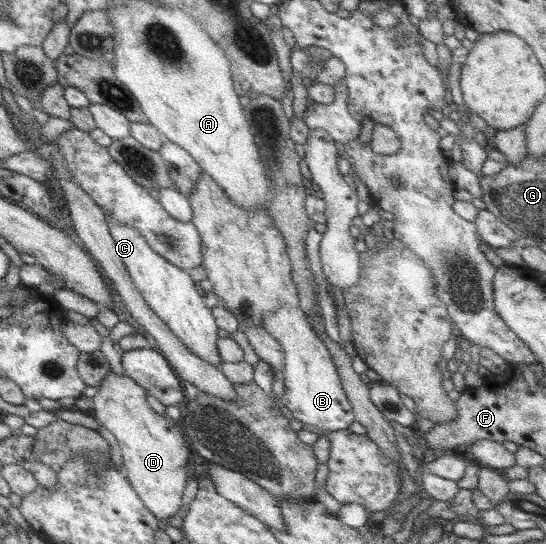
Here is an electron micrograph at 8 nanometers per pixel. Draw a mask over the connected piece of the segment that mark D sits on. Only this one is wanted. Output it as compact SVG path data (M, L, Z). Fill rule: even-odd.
M111 372L94 398L95 417L117 438L128 477L146 507L163 522L177 515L185 501L191 449L172 419L157 413L149 403L149 390L127 375Z

